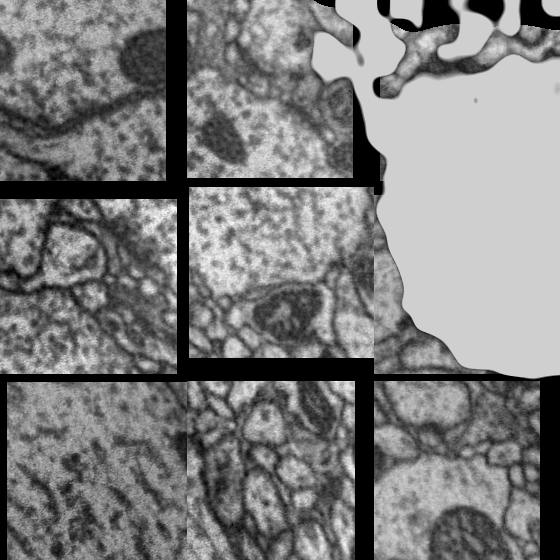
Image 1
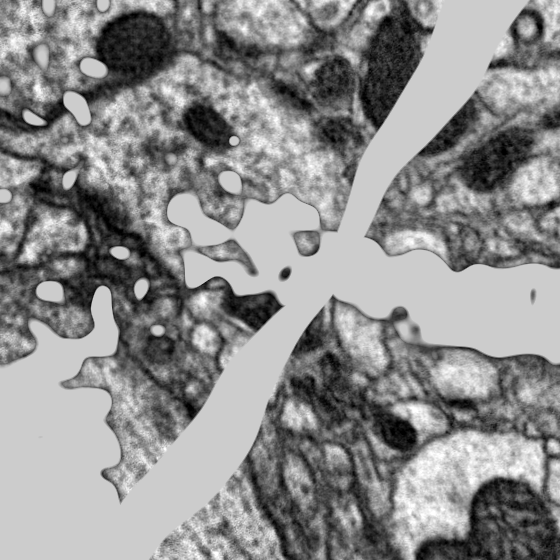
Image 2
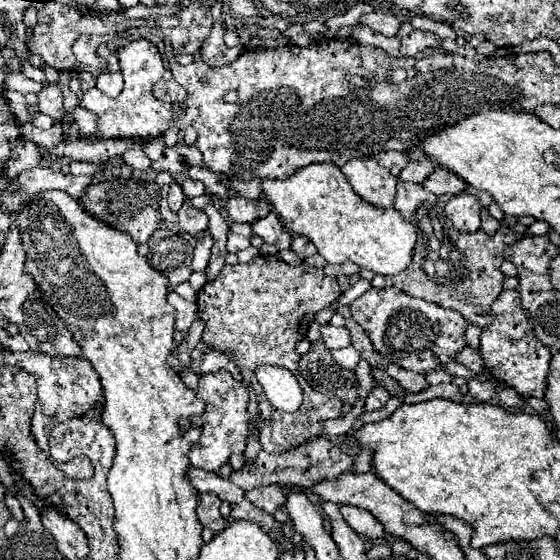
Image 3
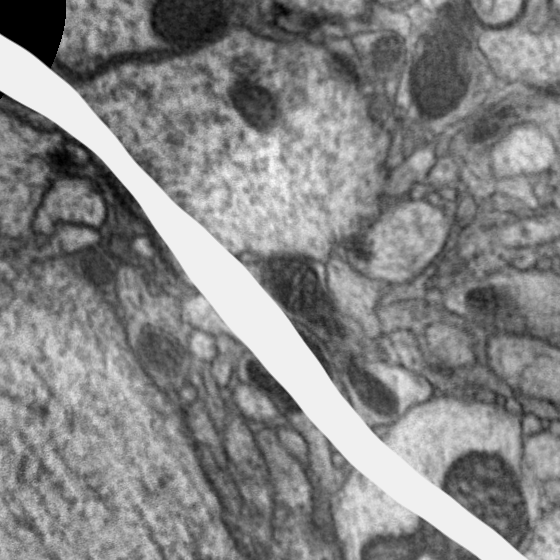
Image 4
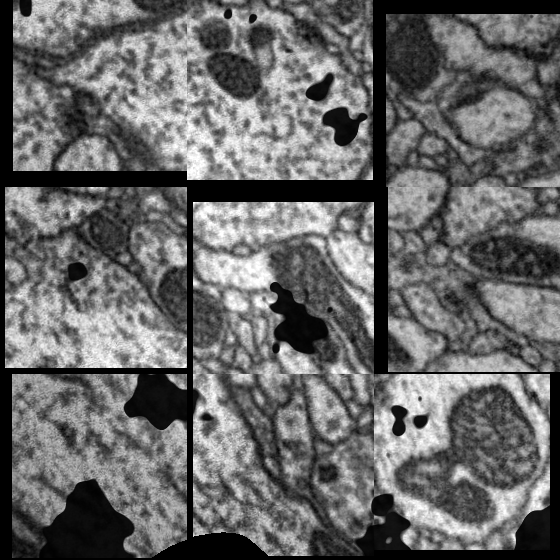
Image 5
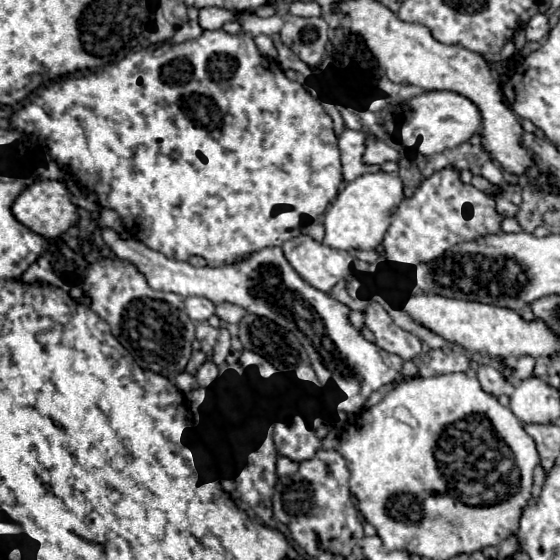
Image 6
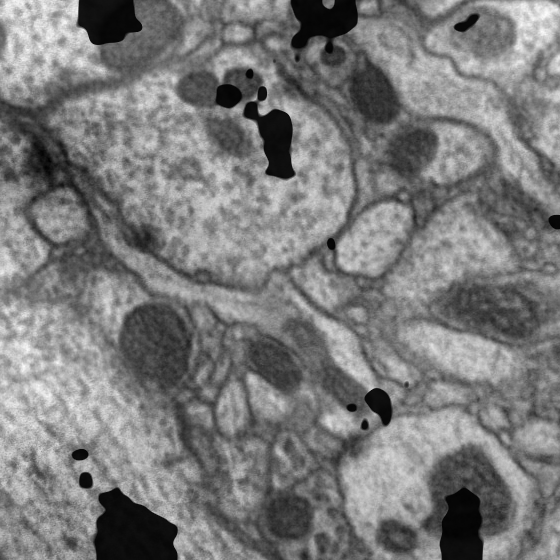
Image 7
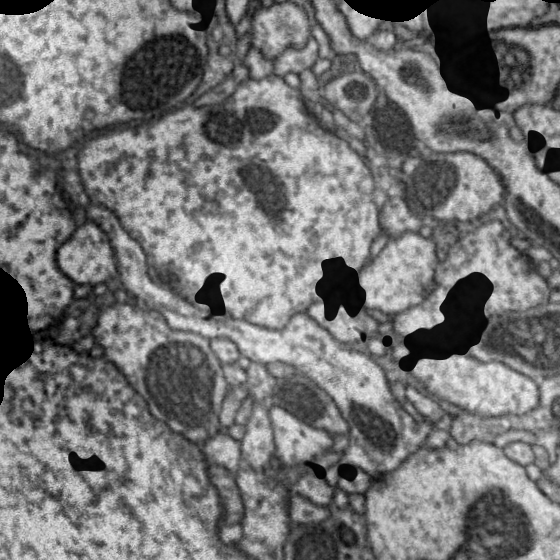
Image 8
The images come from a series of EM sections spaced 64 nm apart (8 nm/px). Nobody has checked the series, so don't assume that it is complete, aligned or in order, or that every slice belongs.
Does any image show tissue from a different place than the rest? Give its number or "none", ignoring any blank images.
3

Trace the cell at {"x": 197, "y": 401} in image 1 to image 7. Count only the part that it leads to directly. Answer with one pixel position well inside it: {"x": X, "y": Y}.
{"x": 208, "y": 393}

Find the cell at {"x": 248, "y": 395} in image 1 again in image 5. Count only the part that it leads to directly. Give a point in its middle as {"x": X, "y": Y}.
{"x": 259, "y": 322}

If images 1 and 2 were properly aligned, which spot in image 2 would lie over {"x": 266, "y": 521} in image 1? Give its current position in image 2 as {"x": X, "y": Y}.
{"x": 308, "y": 509}

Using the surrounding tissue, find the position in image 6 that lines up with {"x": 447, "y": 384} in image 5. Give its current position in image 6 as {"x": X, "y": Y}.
{"x": 428, "y": 412}

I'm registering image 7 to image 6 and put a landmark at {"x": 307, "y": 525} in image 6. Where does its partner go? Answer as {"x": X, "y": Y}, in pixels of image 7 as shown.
{"x": 297, "y": 547}

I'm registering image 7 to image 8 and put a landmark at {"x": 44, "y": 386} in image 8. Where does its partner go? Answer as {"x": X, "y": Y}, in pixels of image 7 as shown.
{"x": 20, "y": 346}

